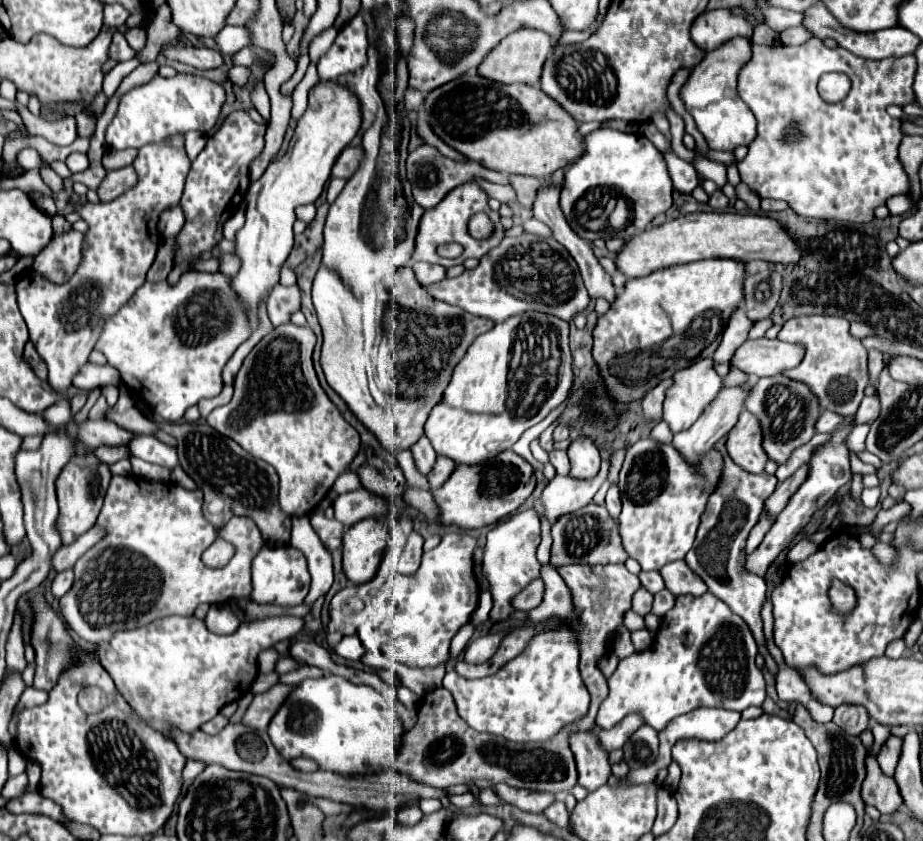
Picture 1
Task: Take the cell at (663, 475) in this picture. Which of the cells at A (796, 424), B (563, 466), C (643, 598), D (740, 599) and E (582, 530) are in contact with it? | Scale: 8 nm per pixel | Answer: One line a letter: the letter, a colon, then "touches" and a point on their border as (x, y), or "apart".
A: apart
B: apart
C: apart
D: touches (708, 499)
E: touches (621, 539)

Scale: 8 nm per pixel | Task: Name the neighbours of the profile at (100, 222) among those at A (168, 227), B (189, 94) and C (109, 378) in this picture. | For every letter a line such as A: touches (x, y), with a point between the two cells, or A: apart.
A: touches (159, 218)
B: touches (160, 141)
C: touches (76, 372)

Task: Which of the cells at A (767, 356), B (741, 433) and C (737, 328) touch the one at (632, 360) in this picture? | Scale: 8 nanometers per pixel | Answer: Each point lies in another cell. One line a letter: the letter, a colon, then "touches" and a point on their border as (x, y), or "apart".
A: apart
B: apart
C: touches (724, 329)

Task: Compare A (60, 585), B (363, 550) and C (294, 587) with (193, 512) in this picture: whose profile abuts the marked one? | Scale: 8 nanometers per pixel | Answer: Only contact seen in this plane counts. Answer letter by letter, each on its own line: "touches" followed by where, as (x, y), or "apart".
A: touches (72, 584)
B: apart
C: touches (251, 570)

